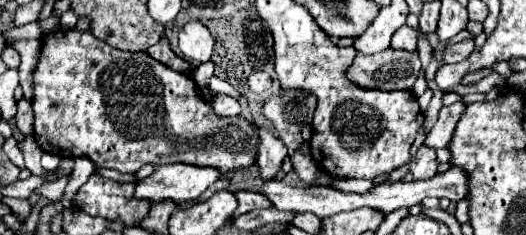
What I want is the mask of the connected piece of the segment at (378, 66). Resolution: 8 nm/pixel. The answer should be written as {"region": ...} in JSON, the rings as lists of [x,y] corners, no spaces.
{"region":[[[386,49],[374,55],[356,51],[346,77],[358,87],[368,89],[412,89],[412,81],[418,77],[418,53]]]}

